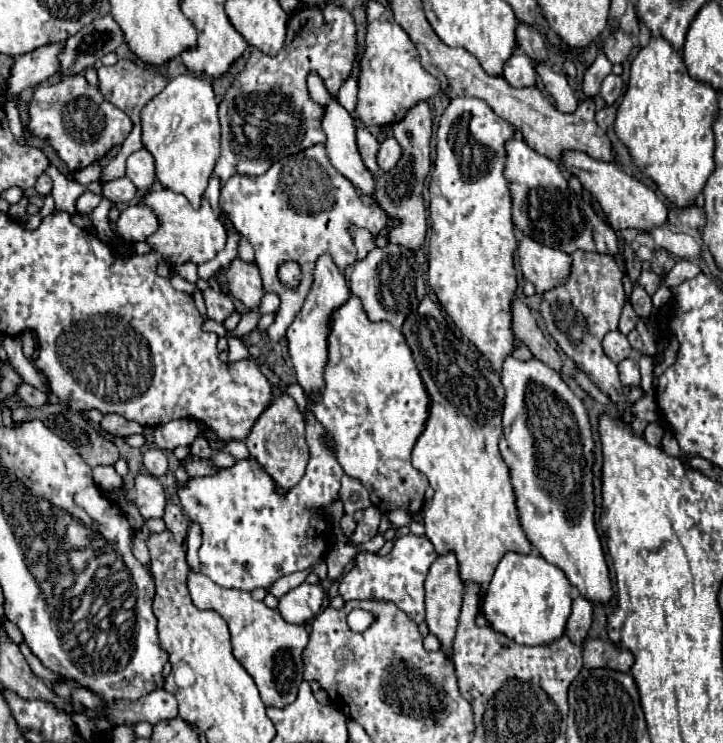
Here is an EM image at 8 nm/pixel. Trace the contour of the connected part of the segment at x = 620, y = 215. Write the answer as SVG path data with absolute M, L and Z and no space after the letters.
M569 151L563 157L563 165L567 165L565 169L571 175L577 175L581 185L593 195L597 197L609 225L617 231L623 229L637 229L637 231L651 231L653 227L663 227L667 223L667 207L657 199L655 191L651 191L649 187L645 187L641 181L637 181L635 177L627 175L623 169L619 169L619 165L615 163L603 163L603 161L595 161L585 153L579 151Z

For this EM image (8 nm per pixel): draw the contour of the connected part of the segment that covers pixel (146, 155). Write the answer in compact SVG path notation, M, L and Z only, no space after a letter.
M139 149L127 159L127 177L141 191L149 191L155 183L155 159L147 149Z

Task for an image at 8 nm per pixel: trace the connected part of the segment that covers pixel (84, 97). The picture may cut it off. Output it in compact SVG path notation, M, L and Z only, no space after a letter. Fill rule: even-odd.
M77 73L61 79L59 83L43 83L35 87L33 99L29 103L27 129L31 135L47 141L57 151L57 155L67 163L69 171L79 171L95 163L97 159L105 157L105 153L111 147L121 145L133 129L133 125L121 109L107 103L99 89L91 87L85 81L83 73ZM65 103L69 113L65 113Z

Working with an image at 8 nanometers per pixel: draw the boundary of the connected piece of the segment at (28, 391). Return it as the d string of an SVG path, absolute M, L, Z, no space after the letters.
M23 383L23 385L19 387L19 397L27 403L27 407L41 407L41 405L47 403L47 395L45 395L43 391L33 389L33 387L27 385L27 383Z

